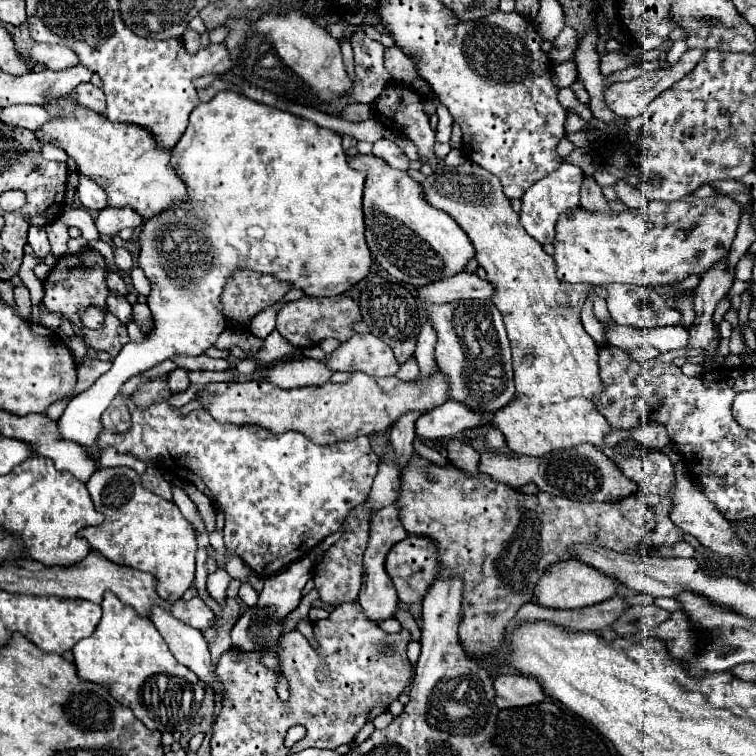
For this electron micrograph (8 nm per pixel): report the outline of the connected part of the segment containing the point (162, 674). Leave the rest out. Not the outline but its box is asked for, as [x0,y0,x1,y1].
[73,591,203,737]

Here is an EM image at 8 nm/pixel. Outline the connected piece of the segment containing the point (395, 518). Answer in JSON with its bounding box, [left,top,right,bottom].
[357,505,407,623]

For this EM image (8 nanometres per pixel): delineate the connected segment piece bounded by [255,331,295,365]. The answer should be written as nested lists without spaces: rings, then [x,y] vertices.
[[[271,331],[271,335],[265,339],[265,347],[255,355],[255,359],[261,365],[271,365],[285,357],[291,357],[293,351],[295,349],[289,345],[289,341],[285,341],[285,337],[279,335],[279,331]]]

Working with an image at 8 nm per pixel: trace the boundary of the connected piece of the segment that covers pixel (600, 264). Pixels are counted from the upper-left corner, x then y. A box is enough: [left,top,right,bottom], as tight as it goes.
[553,195,741,287]

